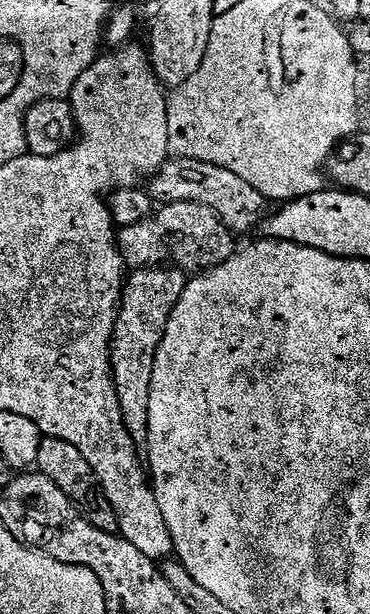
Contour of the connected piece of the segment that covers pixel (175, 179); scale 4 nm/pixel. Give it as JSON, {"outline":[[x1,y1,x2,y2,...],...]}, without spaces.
{"outline":[[170,158,148,181,147,191,154,201,161,204,195,202,199,206,207,206,215,210,217,217,234,234,251,231,267,216,267,211,265,212,267,201,263,194,259,194,259,190,255,190,255,186,239,178,239,174,231,174,231,170,223,170,223,166,211,166,211,162]]}

